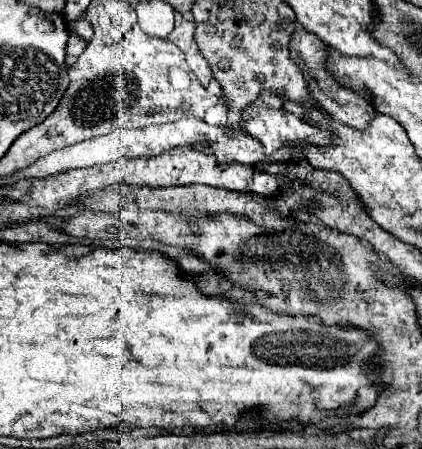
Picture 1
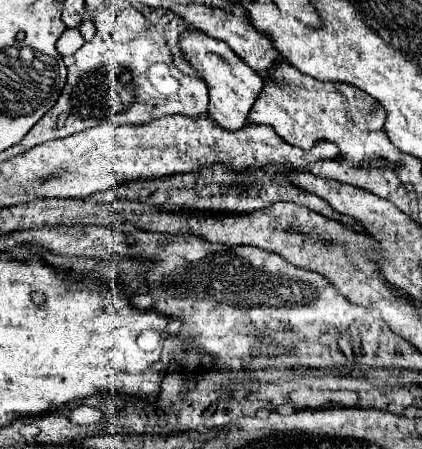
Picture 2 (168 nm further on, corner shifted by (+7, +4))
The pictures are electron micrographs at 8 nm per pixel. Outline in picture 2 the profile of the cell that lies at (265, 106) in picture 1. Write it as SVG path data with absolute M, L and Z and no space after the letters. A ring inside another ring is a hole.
M187 30L185 36L181 38L181 50L185 54L185 60L199 72L199 76L207 82L209 88L209 114L217 124L229 130L241 130L249 126L249 112L255 104L255 100L261 94L261 88L265 82L249 68L223 40L209 38L207 34L201 32L191 32Z

